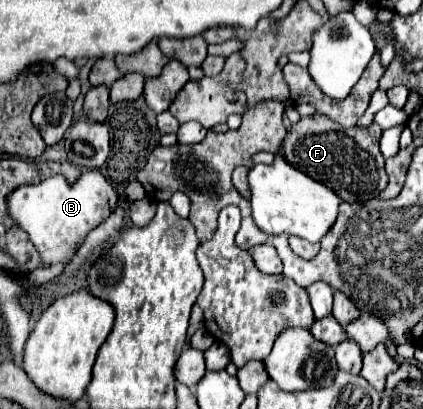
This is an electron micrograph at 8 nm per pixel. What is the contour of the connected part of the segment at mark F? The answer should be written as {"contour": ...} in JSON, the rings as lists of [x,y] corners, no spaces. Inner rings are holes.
{"contour":[[[312,114],[292,126],[290,134],[284,138],[282,150],[292,166],[332,188],[344,202],[366,202],[370,198],[376,198],[388,184],[378,140],[380,128],[376,124],[370,124],[368,128],[354,126],[346,130],[328,116]]]}

